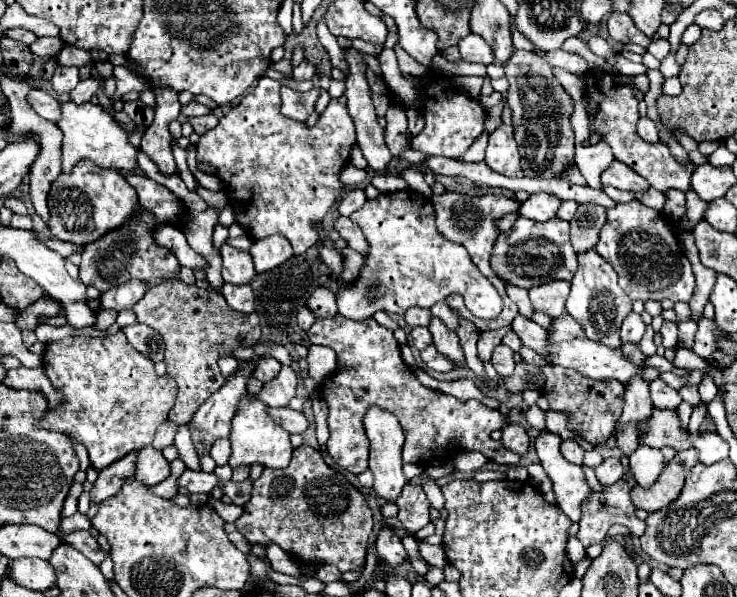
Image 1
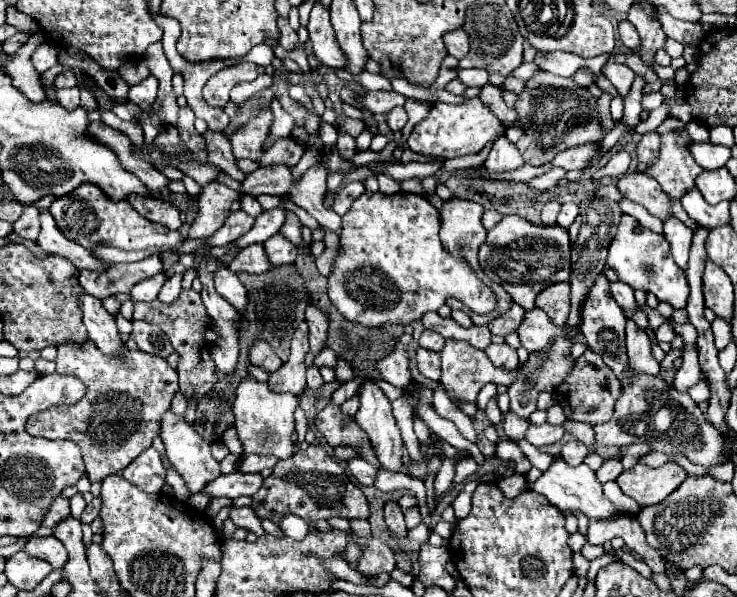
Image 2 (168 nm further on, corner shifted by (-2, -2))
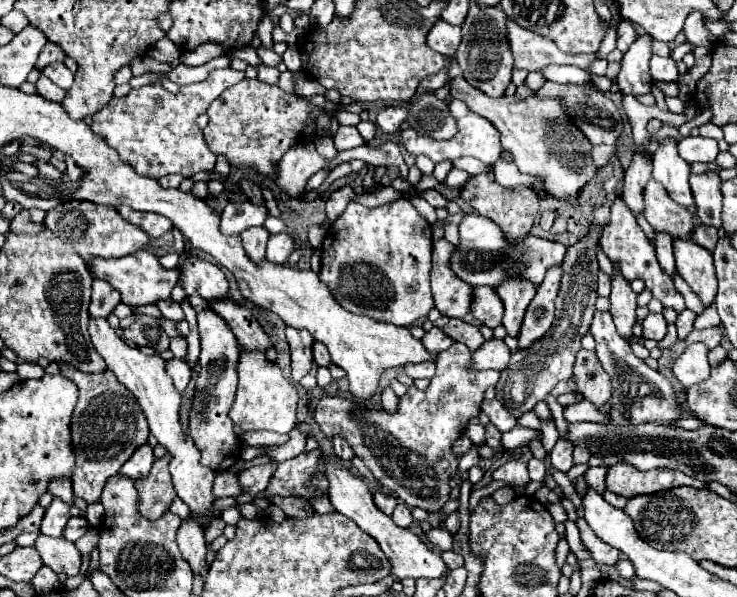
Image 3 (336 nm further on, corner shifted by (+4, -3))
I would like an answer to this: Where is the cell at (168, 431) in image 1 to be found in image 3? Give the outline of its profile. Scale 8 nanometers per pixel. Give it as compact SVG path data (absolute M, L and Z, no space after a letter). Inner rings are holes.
M172 358L166 362L166 372L172 376L174 386L182 392L190 380L190 366L180 358Z

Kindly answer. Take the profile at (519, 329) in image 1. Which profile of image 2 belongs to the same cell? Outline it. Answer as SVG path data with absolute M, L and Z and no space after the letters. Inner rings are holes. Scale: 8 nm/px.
M514 303L510 307L510 311L506 315L502 315L502 317L496 317L488 325L488 329L492 331L492 335L502 335L502 337L506 337L508 333L516 333L516 327L520 327L520 321L524 321L524 313L526 311L520 305Z

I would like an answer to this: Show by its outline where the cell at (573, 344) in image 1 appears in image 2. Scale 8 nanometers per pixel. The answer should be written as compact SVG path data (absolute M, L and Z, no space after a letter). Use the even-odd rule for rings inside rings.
M532 309L526 313L524 323L518 327L518 337L528 353L542 351L560 337L570 337L572 343L584 343L584 335L580 335L576 327L556 327L542 309Z

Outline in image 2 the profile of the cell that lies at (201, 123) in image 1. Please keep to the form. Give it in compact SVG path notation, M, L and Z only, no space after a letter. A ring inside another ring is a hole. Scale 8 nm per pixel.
M208 129L204 133L204 141L208 143L208 163L226 171L236 181L244 181L246 175L242 171L238 171L238 167L236 167L236 157L232 155L228 137L220 135L220 131L210 131Z

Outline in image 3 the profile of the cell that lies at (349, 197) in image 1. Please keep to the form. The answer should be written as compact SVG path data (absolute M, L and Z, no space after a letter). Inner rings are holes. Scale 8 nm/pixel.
M344 186L344 188L340 188L340 190L336 190L336 192L332 192L330 196L328 196L328 200L326 200L326 214L328 214L328 220L330 222L334 222L344 210L346 210L346 204L350 202L350 200L354 200L354 190L350 188L350 186Z

